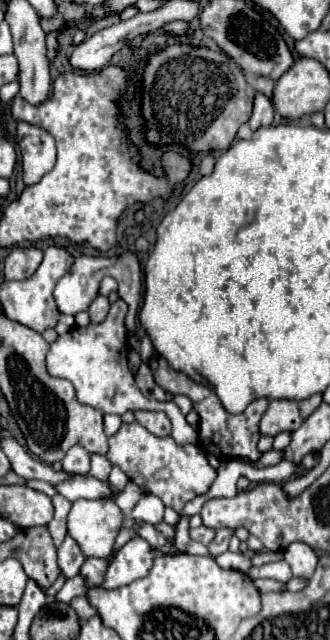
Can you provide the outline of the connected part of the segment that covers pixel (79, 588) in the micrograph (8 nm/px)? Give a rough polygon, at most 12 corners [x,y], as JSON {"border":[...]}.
{"border":[[78,576],[66,580],[56,600],[70,602],[84,596],[90,586],[86,578]]}

